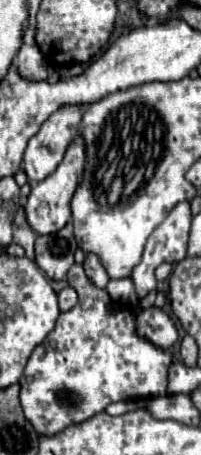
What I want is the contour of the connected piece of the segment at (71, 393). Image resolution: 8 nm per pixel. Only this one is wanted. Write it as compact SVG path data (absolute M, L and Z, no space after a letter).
M74 265L74 267L68 271L68 285L74 287L76 293L78 293L78 303L76 303L76 307L72 307L72 311L68 311L66 315L60 315L60 317L58 317L54 331L44 339L42 345L38 345L38 347L32 351L32 355L30 355L30 359L28 359L28 365L26 365L26 369L24 369L24 377L20 379L20 385L22 385L22 389L20 389L20 401L22 401L24 415L26 415L26 419L34 425L34 429L36 429L40 435L54 435L54 433L60 433L62 429L66 429L66 427L70 427L70 425L74 425L74 423L82 423L82 421L86 421L86 419L90 419L90 417L102 413L110 403L116 403L116 401L124 401L124 399L152 399L152 397L164 395L168 367L170 367L172 361L174 361L174 359L172 359L172 353L170 353L168 349L162 349L162 347L154 345L152 341L148 341L146 337L142 337L142 335L138 333L136 315L132 313L132 309L128 309L128 307L116 307L116 305L112 303L112 299L110 299L110 295L108 295L106 289L98 289L90 279L86 279L82 265Z

